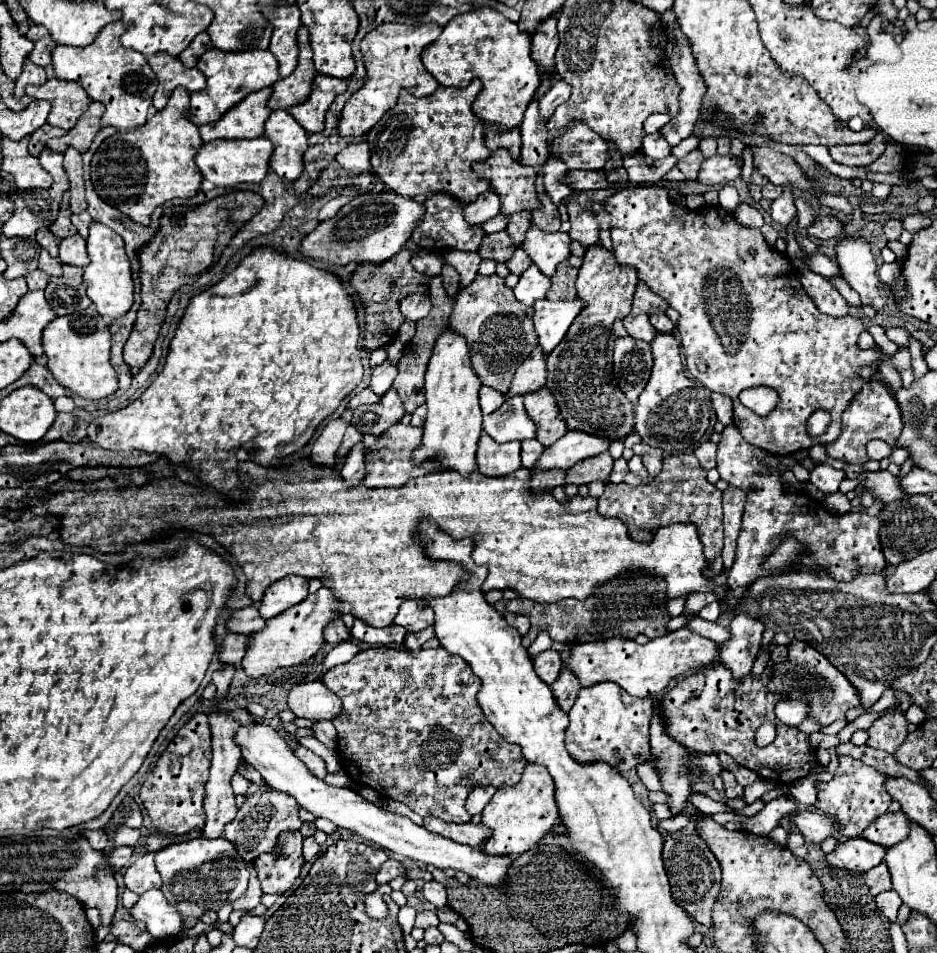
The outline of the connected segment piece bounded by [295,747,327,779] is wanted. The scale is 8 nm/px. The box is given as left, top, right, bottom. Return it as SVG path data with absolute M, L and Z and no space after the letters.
M297 747L295 755L311 769L311 773L315 773L319 779L325 779L327 767L325 767L325 761L321 757L317 757L315 753L311 753L309 749L303 749L303 747Z

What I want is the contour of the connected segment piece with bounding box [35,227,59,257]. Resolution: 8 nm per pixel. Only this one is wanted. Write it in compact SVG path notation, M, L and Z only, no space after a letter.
M43 227L43 231L37 231L37 233L35 233L35 239L37 239L37 243L39 243L43 249L49 251L51 257L57 257L57 245L59 245L59 241L53 237L53 233L51 233L47 227Z

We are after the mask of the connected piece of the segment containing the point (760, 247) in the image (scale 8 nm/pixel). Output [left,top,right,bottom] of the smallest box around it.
[603,185,911,457]

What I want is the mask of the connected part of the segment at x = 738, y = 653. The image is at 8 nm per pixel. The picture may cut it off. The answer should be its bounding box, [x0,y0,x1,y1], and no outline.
[721,613,765,681]

